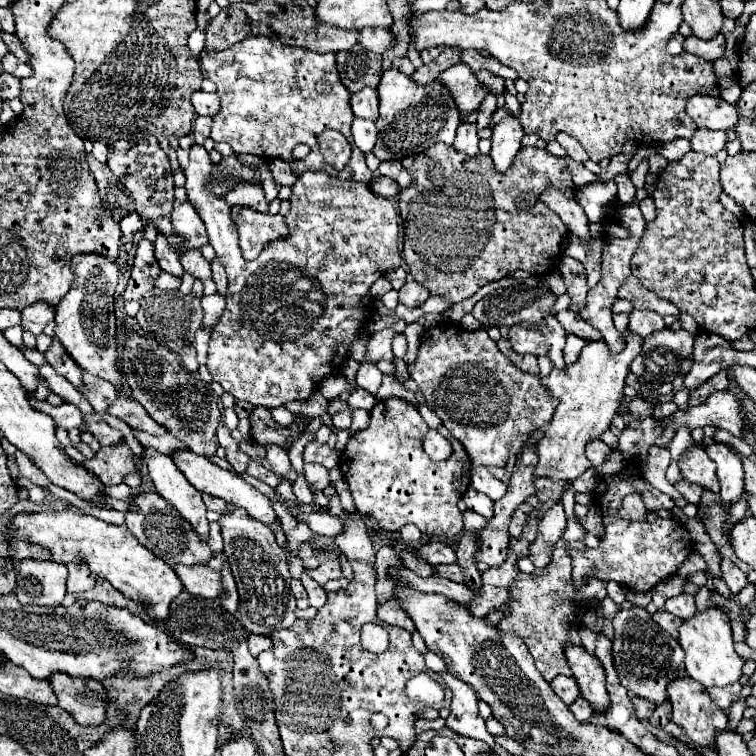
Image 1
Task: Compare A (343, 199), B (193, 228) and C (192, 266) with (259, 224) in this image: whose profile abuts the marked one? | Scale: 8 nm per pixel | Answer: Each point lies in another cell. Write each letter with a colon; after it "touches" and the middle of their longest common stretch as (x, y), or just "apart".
A: touches (264, 246)
B: apart
C: apart

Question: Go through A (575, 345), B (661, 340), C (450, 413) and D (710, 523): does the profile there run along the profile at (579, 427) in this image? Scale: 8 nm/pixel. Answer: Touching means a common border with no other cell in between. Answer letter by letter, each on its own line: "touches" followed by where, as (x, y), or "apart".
A: touches (578, 356)
B: touches (636, 356)
C: touches (553, 398)
D: apart

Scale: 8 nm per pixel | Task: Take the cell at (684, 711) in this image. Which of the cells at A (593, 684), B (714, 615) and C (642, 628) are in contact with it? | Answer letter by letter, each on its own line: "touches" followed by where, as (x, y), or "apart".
A: apart
B: touches (697, 681)
C: touches (671, 683)

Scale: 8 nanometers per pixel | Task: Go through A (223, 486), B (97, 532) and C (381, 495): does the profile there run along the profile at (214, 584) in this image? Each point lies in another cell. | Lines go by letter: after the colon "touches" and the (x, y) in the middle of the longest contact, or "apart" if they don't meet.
A: apart
B: touches (179, 578)
C: apart

